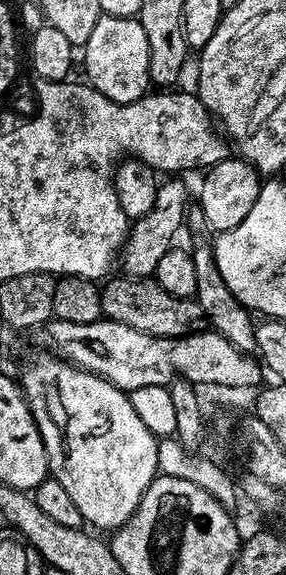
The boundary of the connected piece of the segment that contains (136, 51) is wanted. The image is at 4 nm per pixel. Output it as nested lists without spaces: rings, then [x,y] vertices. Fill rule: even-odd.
[[[99,17],[96,27],[92,27],[92,35],[88,35],[88,43],[84,46],[86,53],[86,77],[93,88],[99,89],[108,99],[117,105],[127,105],[145,97],[151,88],[148,71],[148,35],[144,35],[144,27],[132,17]]]

